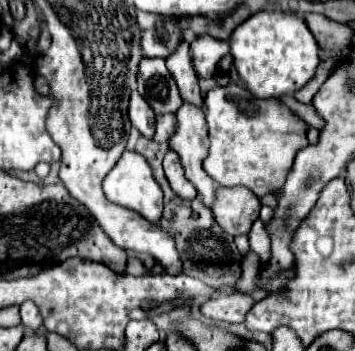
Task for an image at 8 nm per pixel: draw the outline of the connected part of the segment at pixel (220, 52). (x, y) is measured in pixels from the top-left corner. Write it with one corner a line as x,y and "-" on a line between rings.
199,36
191,42
191,58
193,68
199,78
211,78
217,62
229,52
229,44
225,40
217,40
211,36

